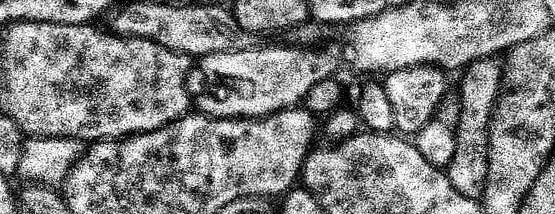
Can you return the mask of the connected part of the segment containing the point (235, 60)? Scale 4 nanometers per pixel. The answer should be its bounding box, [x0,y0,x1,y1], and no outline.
[198,47,333,119]

